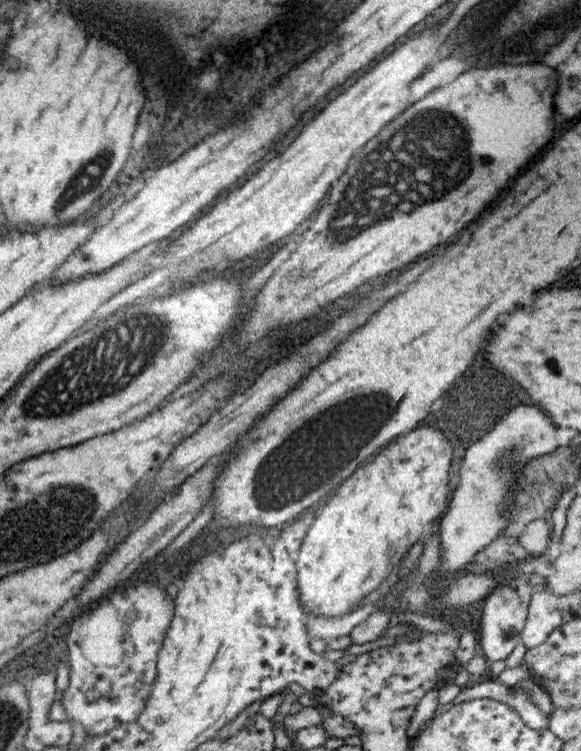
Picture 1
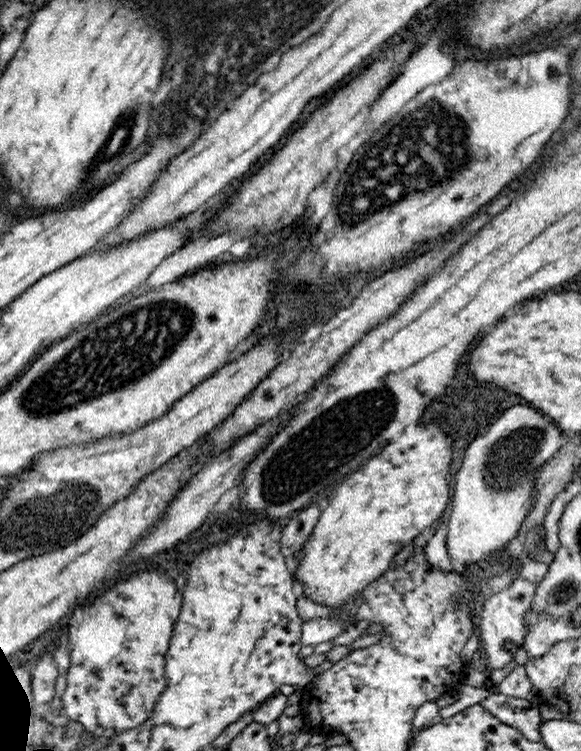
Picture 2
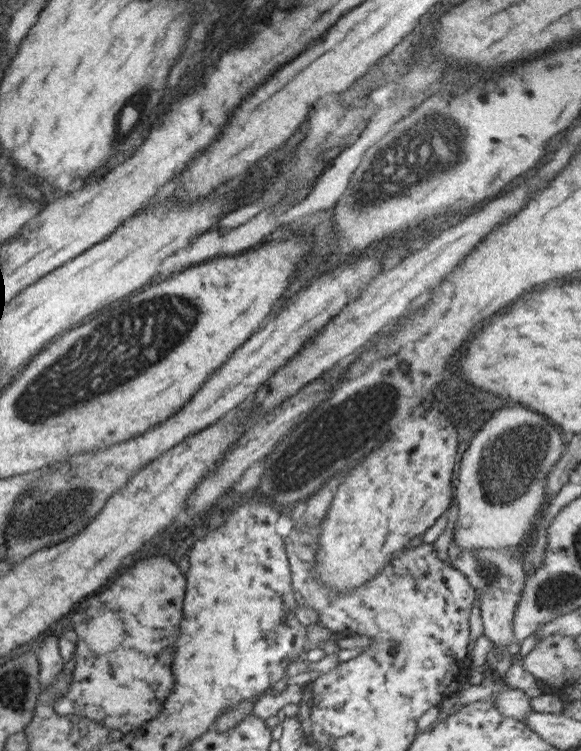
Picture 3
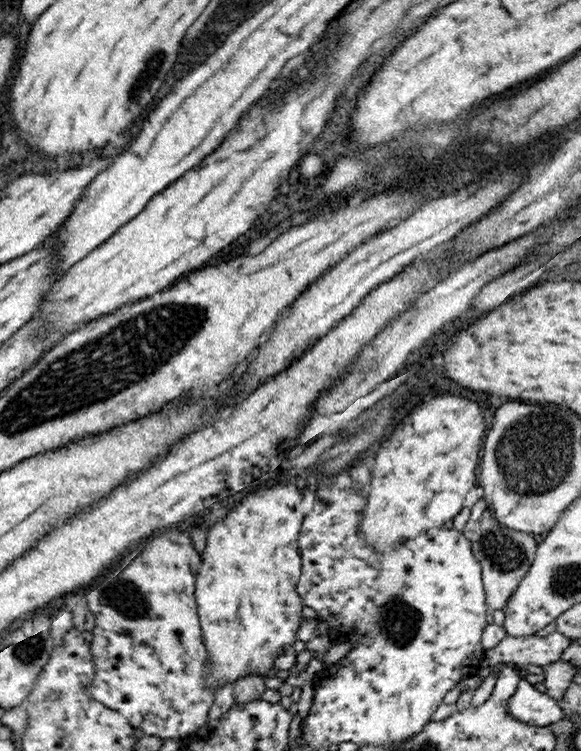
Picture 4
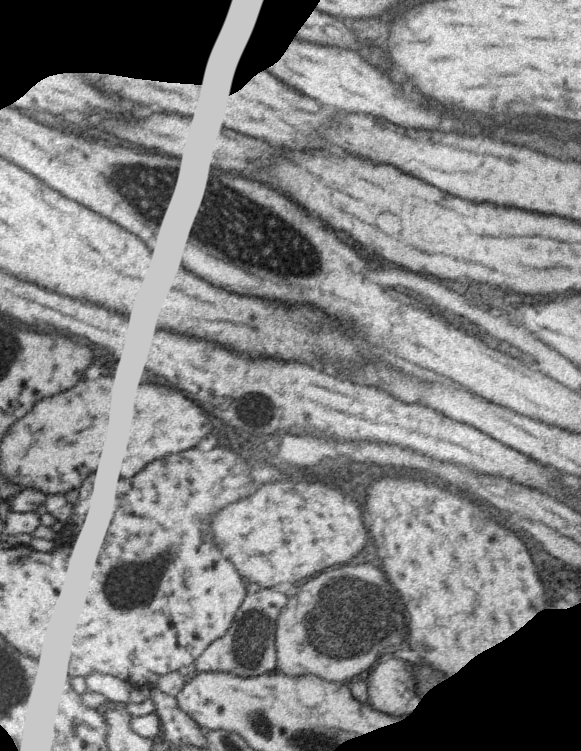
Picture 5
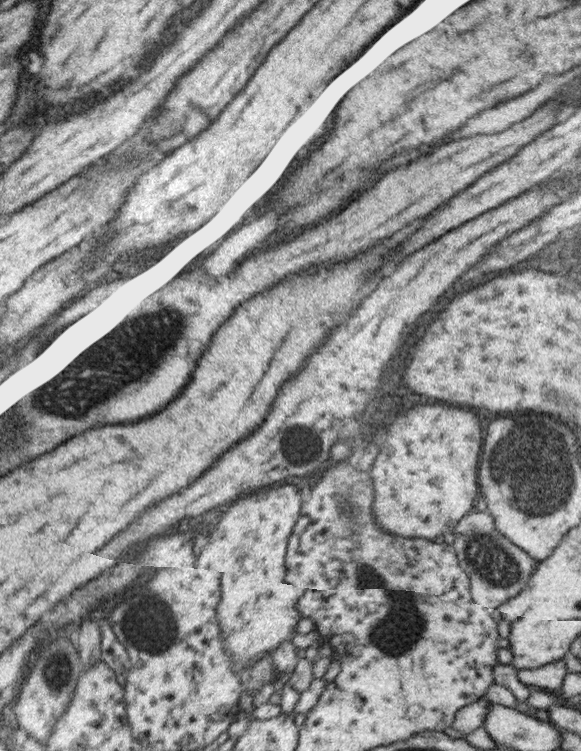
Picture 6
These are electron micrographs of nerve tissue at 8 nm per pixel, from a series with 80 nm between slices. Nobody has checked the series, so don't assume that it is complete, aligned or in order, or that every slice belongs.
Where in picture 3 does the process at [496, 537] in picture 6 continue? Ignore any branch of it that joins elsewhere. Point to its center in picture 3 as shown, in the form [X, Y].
[497, 576]

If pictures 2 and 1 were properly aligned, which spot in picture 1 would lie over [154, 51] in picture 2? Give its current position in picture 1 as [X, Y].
[147, 63]

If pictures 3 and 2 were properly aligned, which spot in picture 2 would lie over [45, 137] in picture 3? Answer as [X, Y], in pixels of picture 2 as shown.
[48, 137]

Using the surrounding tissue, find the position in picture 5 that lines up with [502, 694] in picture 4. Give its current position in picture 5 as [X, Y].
[128, 725]

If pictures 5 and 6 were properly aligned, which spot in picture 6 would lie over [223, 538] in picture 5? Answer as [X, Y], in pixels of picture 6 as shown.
[390, 533]

